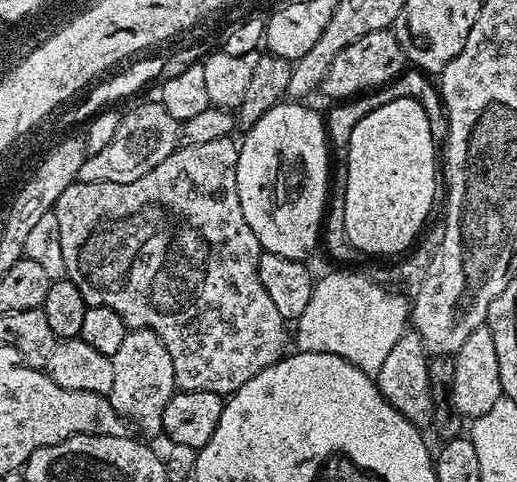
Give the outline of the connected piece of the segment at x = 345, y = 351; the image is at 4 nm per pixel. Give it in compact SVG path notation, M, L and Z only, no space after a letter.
M353 269L337 270L341 271L333 271L322 279L320 276L314 282L311 301L307 301L307 309L295 321L296 350L338 355L360 371L376 376L395 341L410 326L410 300L388 286L380 287L365 275L356 275Z

